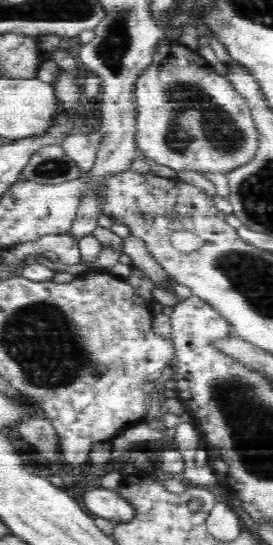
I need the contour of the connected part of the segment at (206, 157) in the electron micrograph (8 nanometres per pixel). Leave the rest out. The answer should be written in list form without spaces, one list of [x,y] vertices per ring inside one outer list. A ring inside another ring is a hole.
[[[161,38],[155,42],[155,46],[151,48],[151,62],[147,64],[143,70],[139,71],[137,77],[134,78],[131,86],[132,102],[135,105],[135,130],[134,136],[136,138],[136,144],[139,146],[141,152],[143,152],[144,157],[155,160],[157,164],[169,166],[170,168],[178,171],[179,169],[193,170],[193,171],[203,171],[203,172],[227,172],[243,162],[247,162],[255,152],[257,148],[256,134],[254,129],[254,124],[252,121],[252,116],[250,112],[247,111],[245,103],[241,96],[237,95],[233,91],[232,86],[227,79],[223,76],[219,66],[213,61],[208,53],[198,52],[197,50],[191,50],[189,46],[181,44],[178,40],[169,40],[169,38]]]

